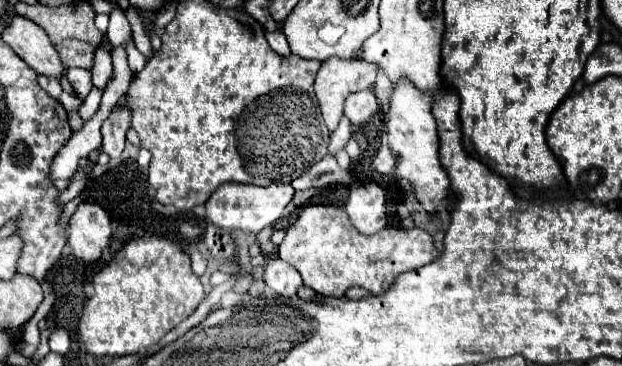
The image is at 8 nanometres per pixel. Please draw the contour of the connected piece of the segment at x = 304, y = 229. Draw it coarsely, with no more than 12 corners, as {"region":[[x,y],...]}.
{"region":[[304,207],[278,249],[304,285],[382,295],[434,261],[424,229],[362,235],[342,209]]}

